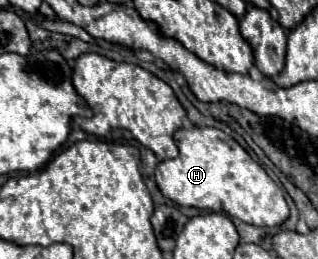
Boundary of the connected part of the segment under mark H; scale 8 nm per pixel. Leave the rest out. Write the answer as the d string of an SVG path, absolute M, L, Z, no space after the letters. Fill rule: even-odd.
M181 127L175 131L173 139L179 147L179 155L175 159L161 161L155 169L155 181L167 199L185 207L227 213L249 225L261 227L281 225L289 217L283 191L273 183L265 169L221 129Z

